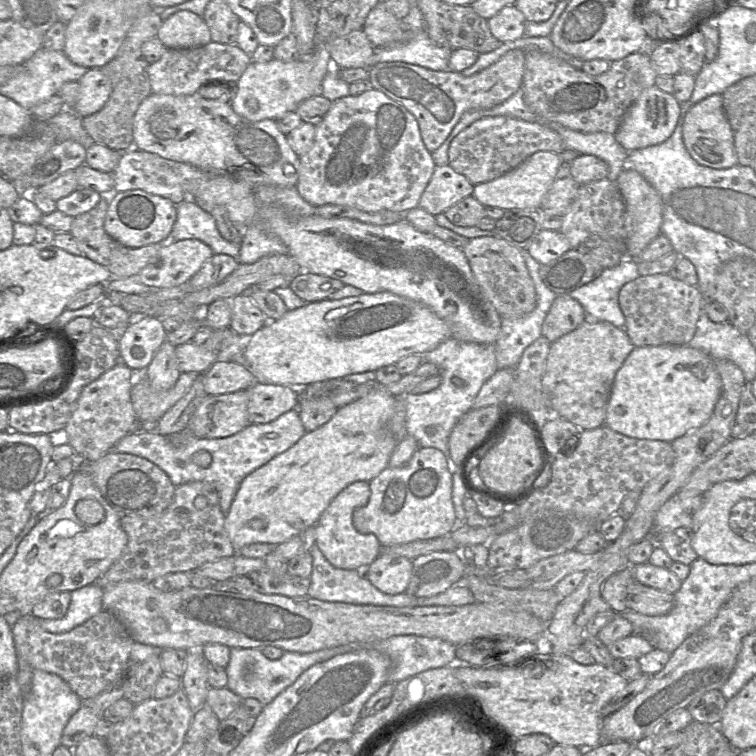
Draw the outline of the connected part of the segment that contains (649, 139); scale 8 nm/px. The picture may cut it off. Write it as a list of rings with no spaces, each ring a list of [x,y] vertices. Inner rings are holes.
[[[656,86],[645,89],[626,111],[618,130],[616,141],[628,152],[658,145],[666,141],[674,132],[681,112],[681,104],[676,98]]]

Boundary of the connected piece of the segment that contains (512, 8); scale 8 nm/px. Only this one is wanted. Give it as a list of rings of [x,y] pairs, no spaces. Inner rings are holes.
[[[508,5],[488,19],[488,25],[493,36],[504,43],[525,36],[526,18],[516,5]]]

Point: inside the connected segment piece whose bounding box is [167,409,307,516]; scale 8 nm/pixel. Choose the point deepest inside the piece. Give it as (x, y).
(235, 457)

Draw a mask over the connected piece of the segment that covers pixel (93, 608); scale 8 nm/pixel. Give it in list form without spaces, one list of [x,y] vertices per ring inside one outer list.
[[[87,585],[71,592],[71,601],[64,617],[39,619],[40,626],[47,632],[61,634],[83,624],[103,610],[103,589],[98,585]]]

